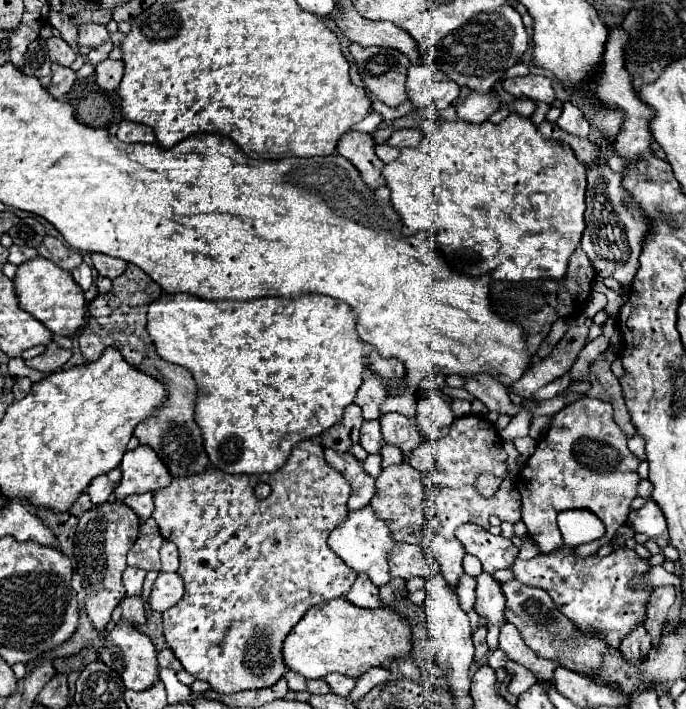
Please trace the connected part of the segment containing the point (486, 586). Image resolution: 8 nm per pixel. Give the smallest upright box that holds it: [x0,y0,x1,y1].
[476,571,504,625]

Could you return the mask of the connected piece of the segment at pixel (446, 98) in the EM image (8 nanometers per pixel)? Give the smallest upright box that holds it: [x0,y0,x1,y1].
[406,65,460,109]

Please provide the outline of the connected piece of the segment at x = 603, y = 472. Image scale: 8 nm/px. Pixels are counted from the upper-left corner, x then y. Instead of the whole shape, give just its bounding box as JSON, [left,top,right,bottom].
[516,397,640,555]

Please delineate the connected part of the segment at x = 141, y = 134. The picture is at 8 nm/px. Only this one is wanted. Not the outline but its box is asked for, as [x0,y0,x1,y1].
[116,121,156,143]

